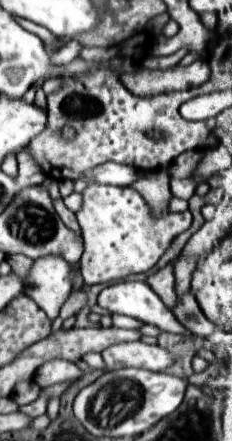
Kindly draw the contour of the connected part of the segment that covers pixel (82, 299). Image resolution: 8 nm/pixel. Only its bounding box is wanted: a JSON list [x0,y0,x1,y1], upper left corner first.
[60,288,88,320]

